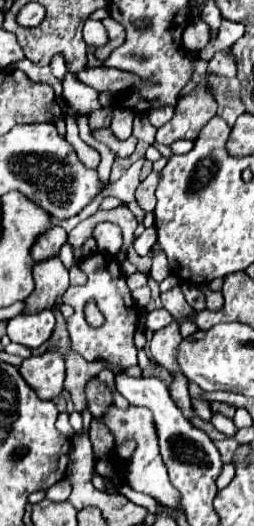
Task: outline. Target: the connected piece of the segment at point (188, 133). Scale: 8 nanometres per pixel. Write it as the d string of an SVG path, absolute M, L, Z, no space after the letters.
M202 82L190 94L182 96L178 100L174 118L170 122L166 122L162 128L158 128L156 140L166 146L170 146L172 142L176 142L180 138L196 140L200 128L212 116L216 116L214 98L210 98L210 90L206 90L206 82Z

